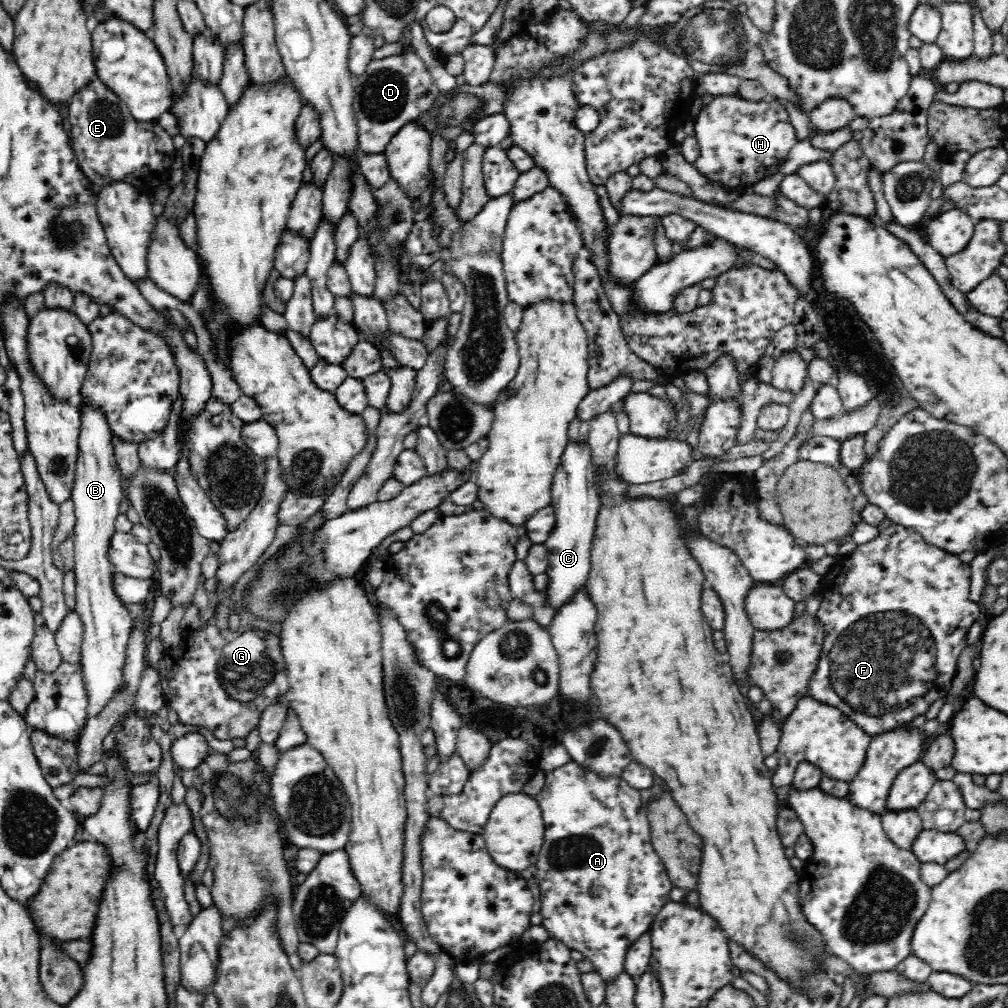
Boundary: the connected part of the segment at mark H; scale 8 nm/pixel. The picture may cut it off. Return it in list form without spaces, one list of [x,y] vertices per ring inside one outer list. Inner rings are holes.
[[[742,96],[714,97],[709,105],[704,106],[694,121],[695,138],[700,144],[700,158],[696,170],[704,175],[714,186],[724,186],[742,190],[766,177],[766,171],[779,164],[797,144],[794,127],[790,124],[789,112],[778,100],[746,100]]]

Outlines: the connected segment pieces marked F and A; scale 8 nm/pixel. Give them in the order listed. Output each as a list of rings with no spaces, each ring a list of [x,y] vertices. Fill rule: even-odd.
[[[893,524],[888,528],[879,529],[878,536],[865,544],[858,545],[849,556],[837,556],[831,569],[821,576],[819,587],[816,590],[818,596],[822,598],[816,618],[823,625],[824,641],[817,670],[810,676],[809,697],[821,704],[836,707],[871,737],[890,732],[896,727],[909,723],[916,716],[924,715],[928,707],[936,700],[948,695],[950,684],[956,676],[960,652],[966,647],[966,636],[976,622],[984,620],[981,604],[978,601],[972,601],[969,597],[971,574],[968,563],[960,560],[958,555],[953,555],[926,542],[921,534],[904,525]]]
[[[568,762],[561,768],[556,768],[546,773],[542,792],[539,792],[534,797],[539,802],[545,824],[544,842],[540,849],[538,860],[534,864],[537,868],[537,879],[541,892],[541,903],[538,910],[543,916],[541,925],[546,927],[550,939],[559,940],[567,945],[569,949],[581,952],[584,958],[593,964],[595,971],[602,977],[604,986],[607,986],[608,983],[611,983],[623,973],[623,964],[629,947],[646,931],[650,931],[655,916],[670,901],[670,890],[673,888],[668,878],[668,873],[666,873],[666,867],[660,861],[660,857],[658,857],[658,853],[656,853],[651,843],[651,828],[646,809],[642,807],[642,802],[640,801],[640,791],[632,788],[620,777],[604,779],[604,777],[598,777],[594,772],[587,772],[576,762]]]

